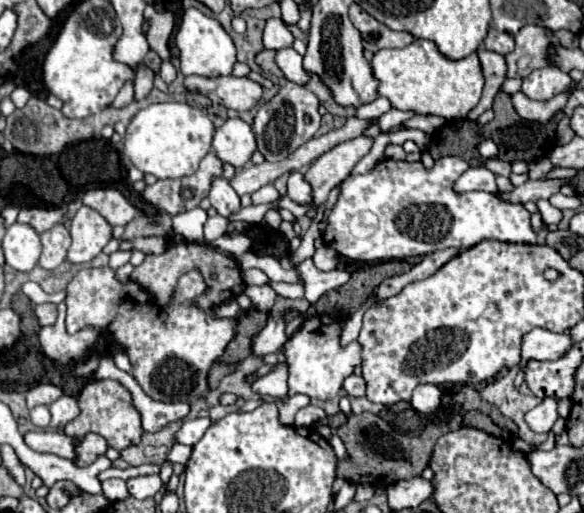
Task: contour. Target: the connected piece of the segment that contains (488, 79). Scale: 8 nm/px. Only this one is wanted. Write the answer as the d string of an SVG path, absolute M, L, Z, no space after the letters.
M483 47L477 49L477 55L479 55L481 71L483 71L483 77L485 77L485 87L483 87L483 97L481 97L479 105L467 115L467 119L471 119L471 121L477 121L477 117L485 109L491 109L493 97L499 91L501 83L505 81L505 73L507 73L507 65L505 65L505 57L503 55L487 51Z

